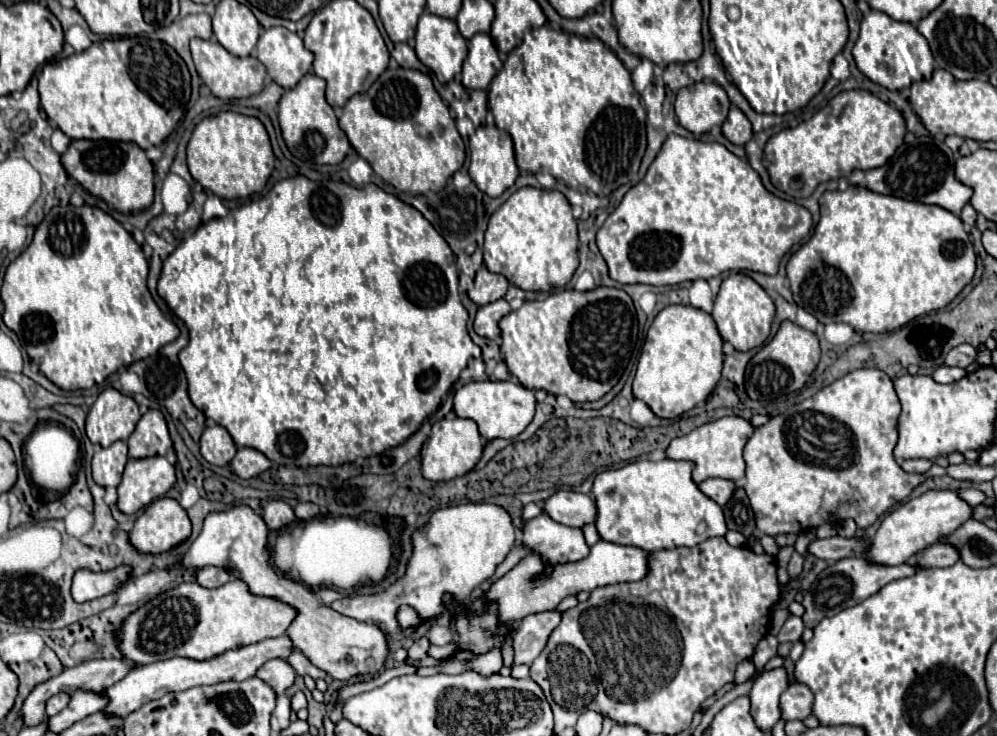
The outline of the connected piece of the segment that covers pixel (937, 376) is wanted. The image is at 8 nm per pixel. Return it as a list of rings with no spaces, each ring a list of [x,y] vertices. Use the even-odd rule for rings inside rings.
[[[942,365],[942,367],[938,367],[936,371],[934,371],[934,381],[938,381],[938,383],[954,383],[954,381],[958,381],[958,379],[962,379],[966,375],[966,371],[964,369],[960,369],[960,367],[948,367],[948,365]]]

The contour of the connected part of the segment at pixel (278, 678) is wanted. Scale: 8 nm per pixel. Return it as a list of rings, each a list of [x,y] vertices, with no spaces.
[[[270,659],[268,663],[264,663],[264,667],[260,667],[260,671],[256,671],[256,677],[274,687],[278,695],[284,695],[286,689],[294,685],[296,671],[286,659]]]

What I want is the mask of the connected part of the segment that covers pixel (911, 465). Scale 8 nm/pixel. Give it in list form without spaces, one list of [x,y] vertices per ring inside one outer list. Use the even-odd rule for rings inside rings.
[[[906,459],[906,461],[900,461],[900,467],[908,473],[926,473],[930,469],[930,461],[928,459]]]

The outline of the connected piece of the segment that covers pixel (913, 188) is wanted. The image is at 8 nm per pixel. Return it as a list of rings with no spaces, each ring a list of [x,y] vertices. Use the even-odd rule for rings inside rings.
[[[922,137],[916,145],[902,145],[894,153],[894,157],[884,167],[876,167],[870,171],[854,171],[848,177],[850,185],[866,187],[874,193],[894,195],[908,201],[930,203],[948,209],[954,215],[960,215],[962,207],[970,201],[972,189],[956,181],[954,177],[954,155],[944,143],[936,143],[932,137]]]

